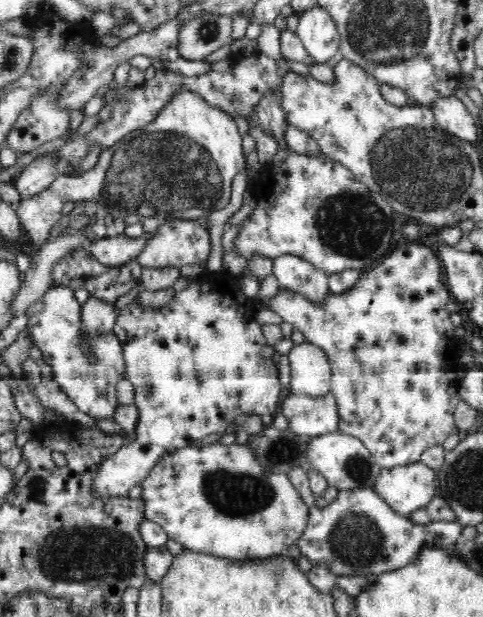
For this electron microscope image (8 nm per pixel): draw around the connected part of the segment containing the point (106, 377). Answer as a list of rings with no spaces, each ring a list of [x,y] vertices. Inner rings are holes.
[[[52,286],[44,294],[42,299],[33,303],[25,311],[28,316],[28,328],[32,339],[42,351],[41,362],[46,362],[52,366],[53,380],[59,384],[59,387],[64,391],[64,394],[78,407],[78,409],[90,416],[91,418],[103,420],[113,419],[118,407],[121,404],[117,399],[117,386],[120,381],[125,380],[126,360],[124,360],[124,352],[122,352],[122,342],[112,332],[99,333],[90,336],[87,339],[89,352],[86,354],[80,346],[80,337],[82,337],[82,305],[78,303],[74,296],[74,291],[69,287]]]

